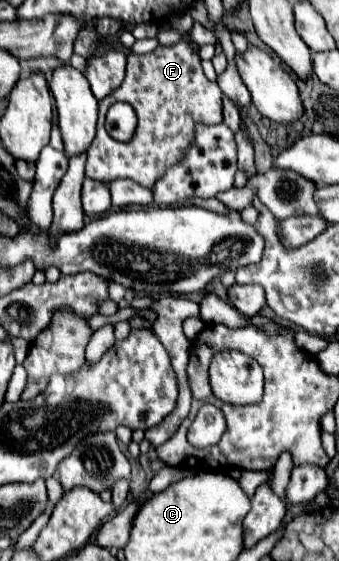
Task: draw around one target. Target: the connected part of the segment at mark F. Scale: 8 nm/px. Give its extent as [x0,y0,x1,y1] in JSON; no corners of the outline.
[87,42,223,190]

